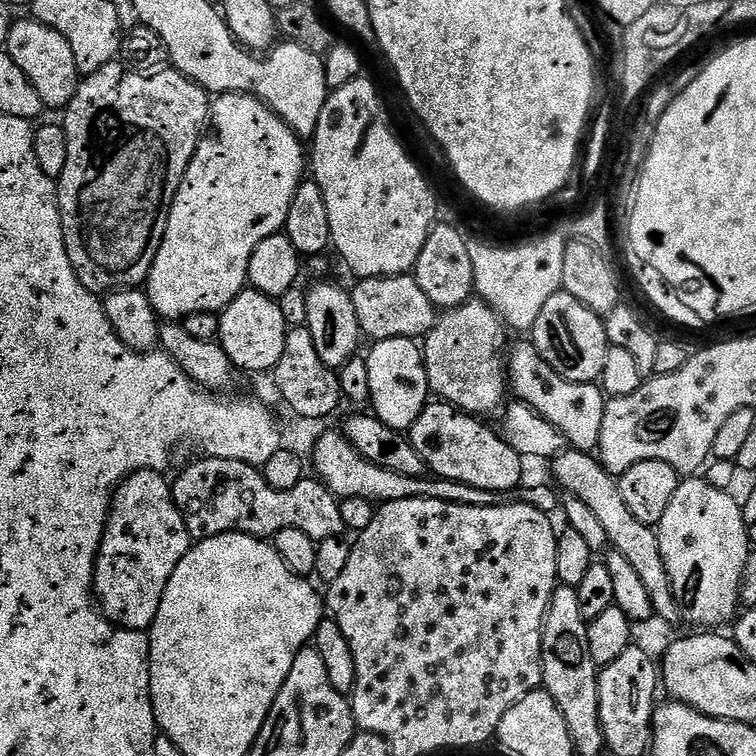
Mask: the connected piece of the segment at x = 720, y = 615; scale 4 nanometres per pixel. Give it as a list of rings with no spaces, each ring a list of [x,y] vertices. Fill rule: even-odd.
[[[707,478],[681,479],[662,522],[655,525],[680,620],[693,624],[696,630],[719,629],[716,627],[731,621],[737,615],[736,608],[741,607],[740,583],[750,541],[741,501],[732,495],[710,486]]]

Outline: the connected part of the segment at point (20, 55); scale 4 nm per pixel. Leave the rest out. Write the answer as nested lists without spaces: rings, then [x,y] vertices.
[[[17,19],[13,23],[6,45],[7,54],[18,70],[26,74],[30,86],[38,92],[38,98],[42,98],[45,109],[63,110],[68,107],[70,98],[74,98],[82,79],[78,62],[74,62],[74,50],[70,50],[70,42],[66,42],[58,30],[46,26],[41,20],[27,19]]]

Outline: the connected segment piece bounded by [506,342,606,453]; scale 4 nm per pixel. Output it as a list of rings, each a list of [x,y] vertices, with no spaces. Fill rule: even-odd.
[[[530,342],[518,345],[513,352],[511,349],[506,360],[506,380],[510,385],[511,395],[513,392],[516,395],[513,397],[519,403],[530,406],[546,422],[557,428],[571,447],[577,448],[579,452],[590,453],[599,449],[606,403],[599,383],[579,384],[562,378]]]

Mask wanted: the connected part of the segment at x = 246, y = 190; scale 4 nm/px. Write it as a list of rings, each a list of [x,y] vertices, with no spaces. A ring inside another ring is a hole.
[[[226,91],[219,93],[211,101],[210,131],[197,146],[194,158],[178,186],[176,197],[172,199],[172,208],[168,212],[164,237],[160,243],[158,254],[152,263],[152,268],[148,272],[146,291],[157,316],[168,322],[183,322],[190,314],[202,314],[203,312],[219,314],[230,306],[230,302],[234,302],[234,298],[238,298],[240,292],[245,291],[248,284],[248,271],[250,270],[250,254],[254,254],[254,246],[258,246],[258,242],[262,242],[266,238],[277,235],[283,229],[286,214],[290,210],[290,202],[294,198],[298,186],[305,179],[306,148],[305,145],[303,148],[300,144],[303,144],[301,137],[293,132],[292,127],[253,93]]]

